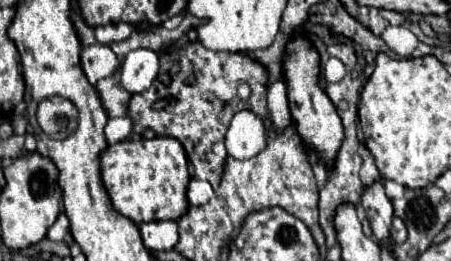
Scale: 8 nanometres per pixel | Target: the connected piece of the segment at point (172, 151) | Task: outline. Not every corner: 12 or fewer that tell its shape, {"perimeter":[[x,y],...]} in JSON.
{"perimeter":[[173,137],[101,153],[113,207],[131,221],[179,219],[187,157]]}

